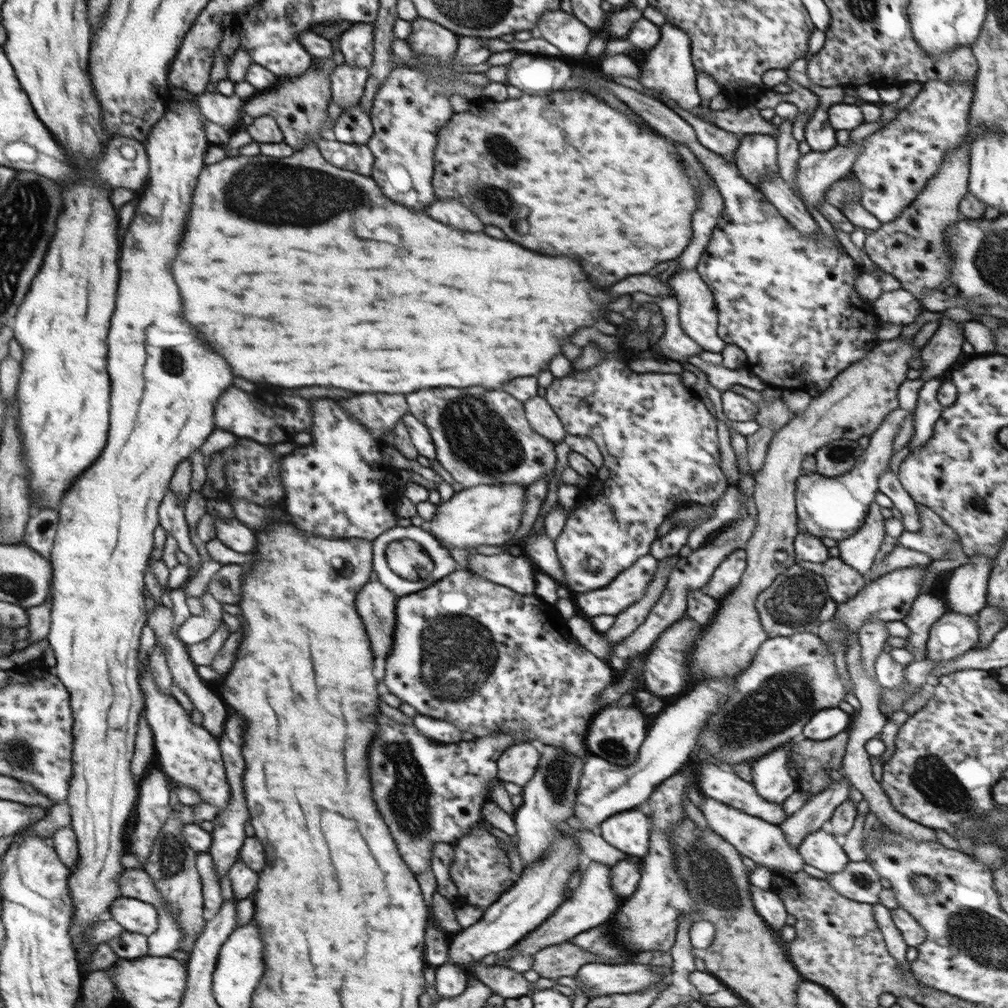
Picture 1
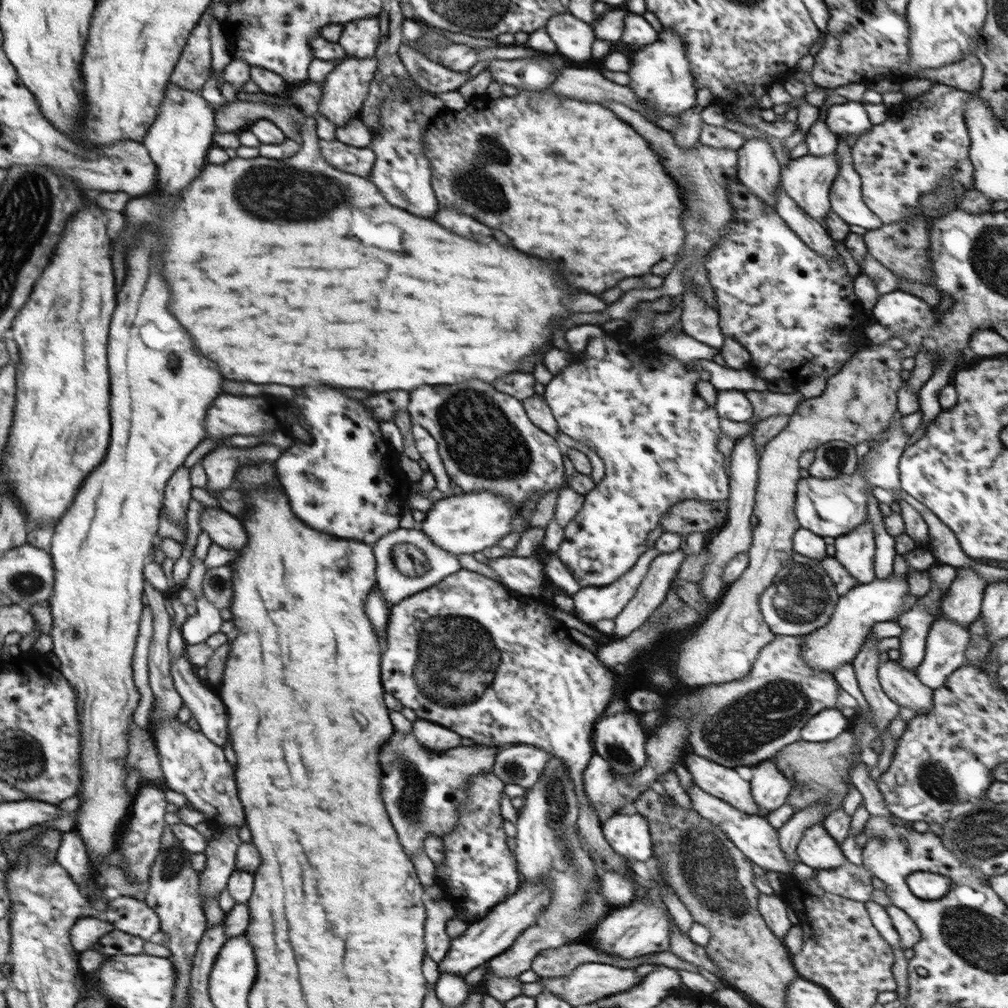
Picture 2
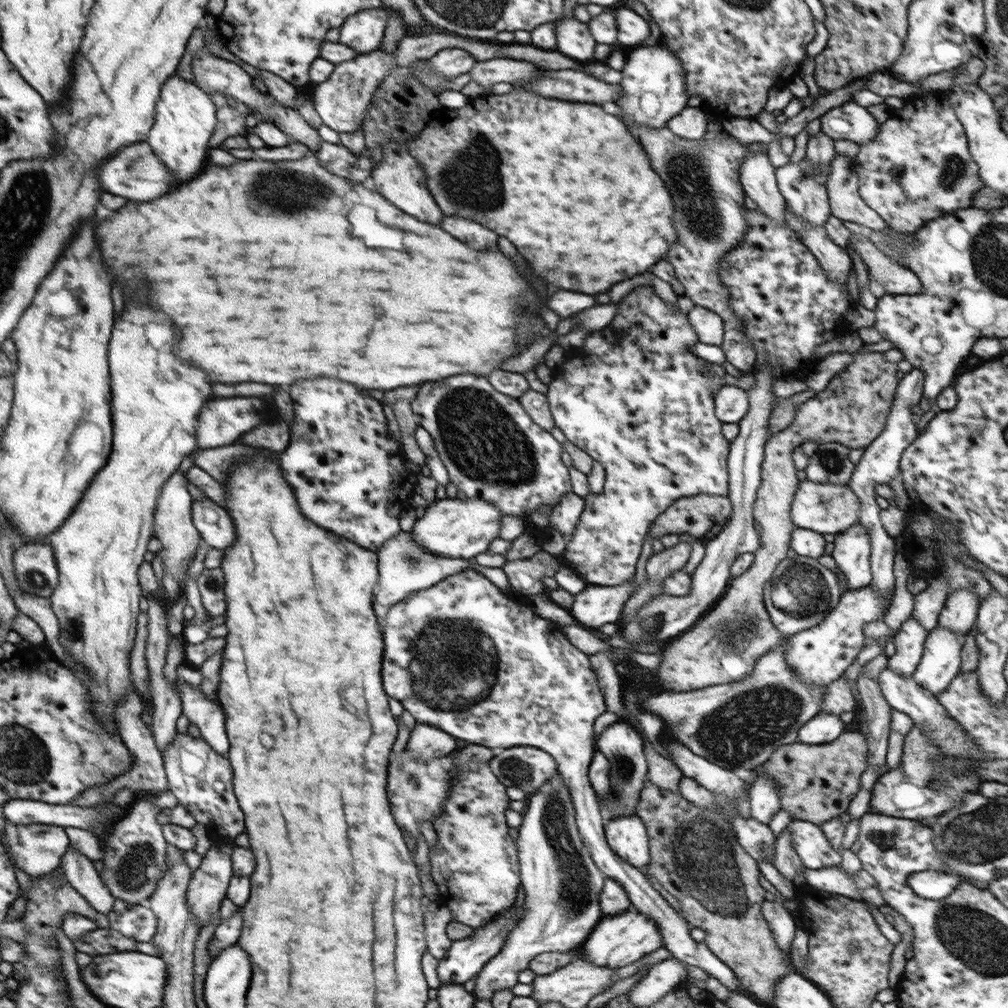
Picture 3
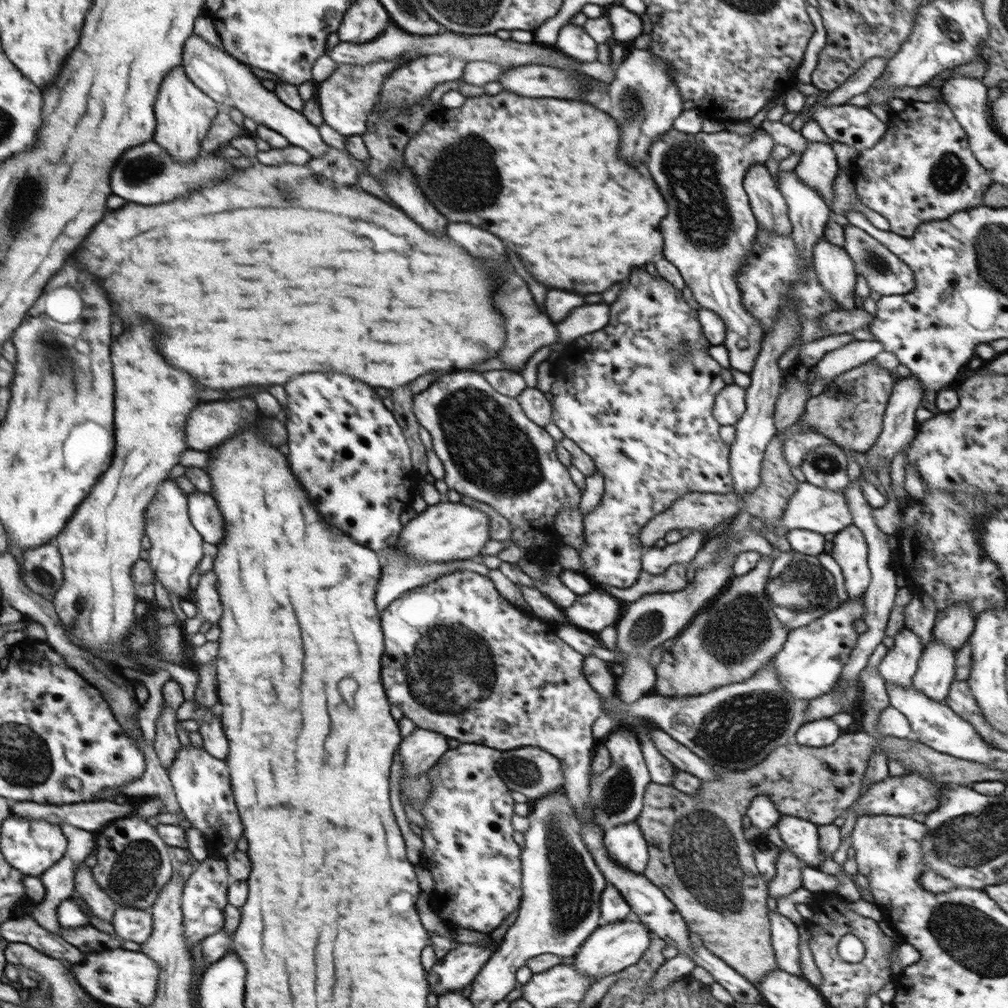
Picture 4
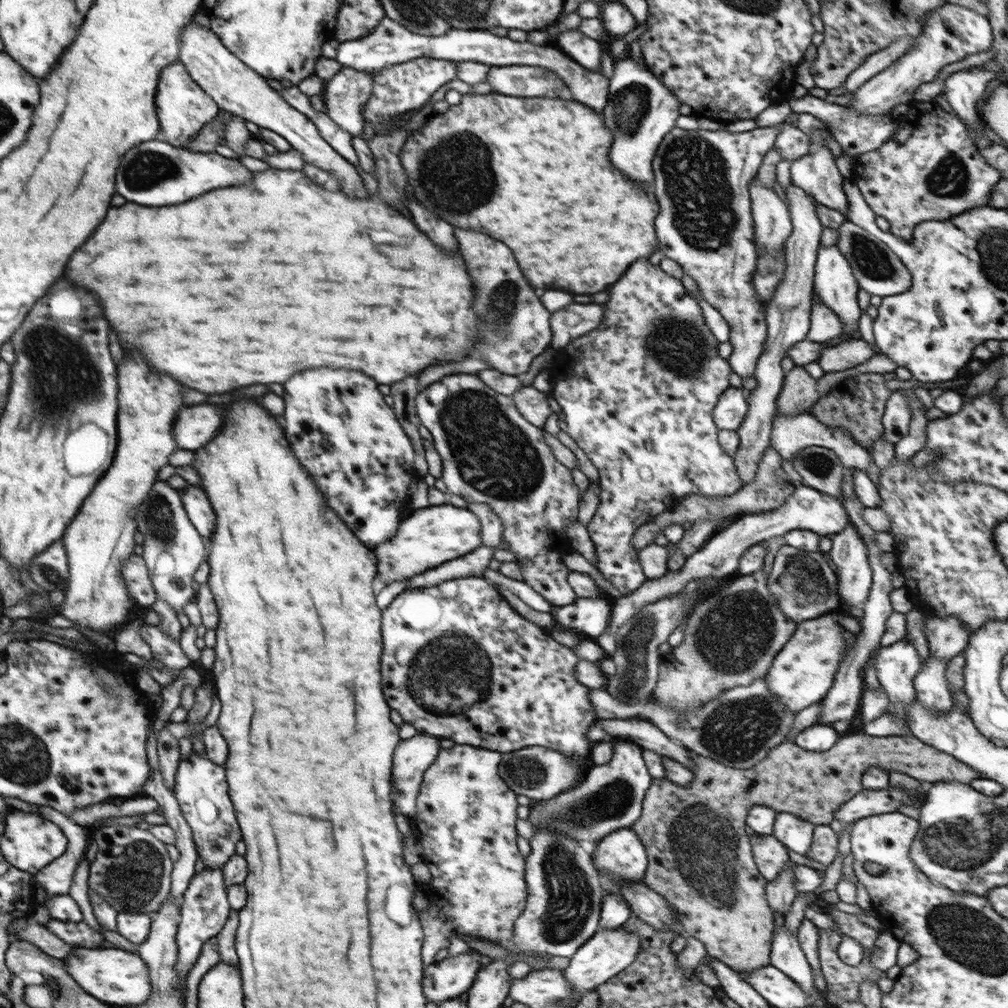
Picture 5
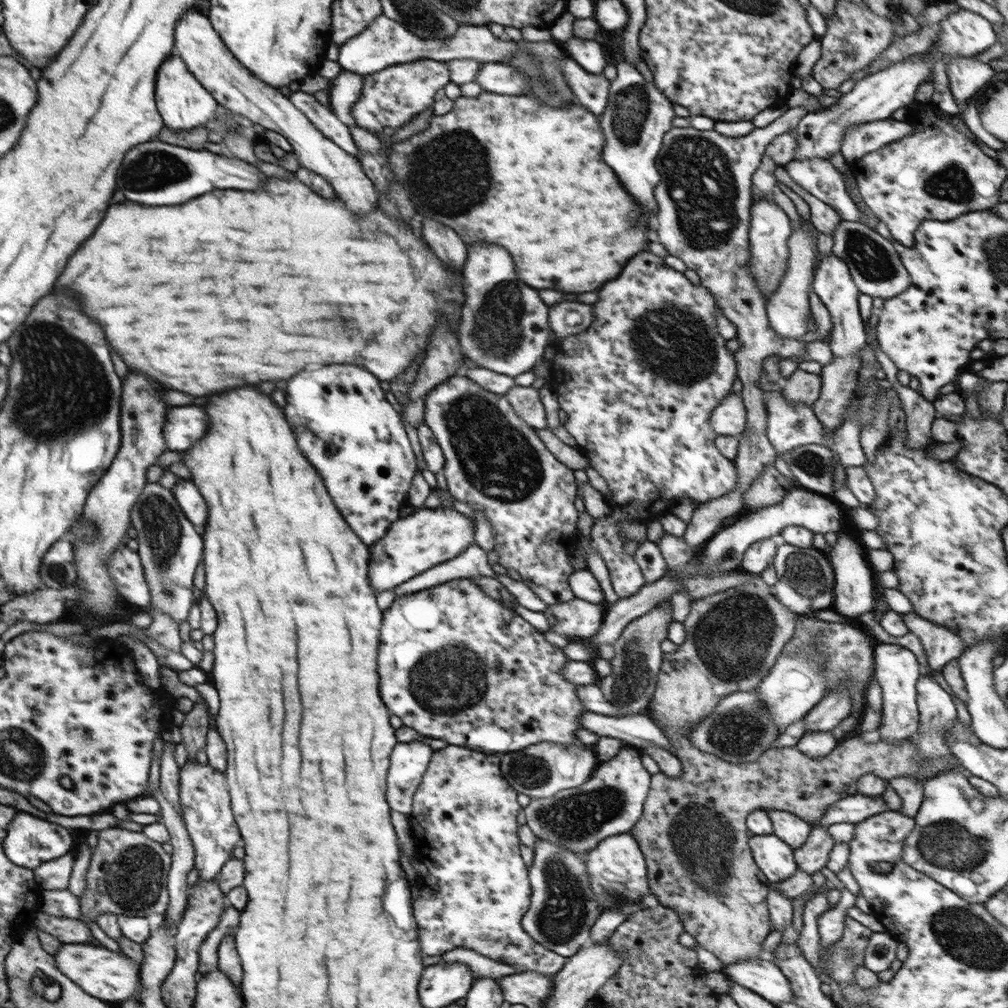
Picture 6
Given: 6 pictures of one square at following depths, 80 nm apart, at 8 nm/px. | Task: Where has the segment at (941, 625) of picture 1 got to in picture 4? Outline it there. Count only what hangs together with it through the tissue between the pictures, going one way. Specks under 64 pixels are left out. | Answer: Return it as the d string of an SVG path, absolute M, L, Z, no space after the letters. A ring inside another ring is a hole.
M932 637L923 650L911 686L939 704L945 704L954 681L955 654L956 650Z

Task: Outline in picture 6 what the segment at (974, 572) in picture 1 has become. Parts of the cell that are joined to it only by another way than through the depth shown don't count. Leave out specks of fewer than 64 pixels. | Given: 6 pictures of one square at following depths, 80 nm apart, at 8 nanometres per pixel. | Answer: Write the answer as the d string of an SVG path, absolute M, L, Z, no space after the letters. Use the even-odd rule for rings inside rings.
M914 612L901 615L909 630L923 644L927 670L922 667L922 674L941 672L945 664L964 652L962 639L953 630L934 624Z

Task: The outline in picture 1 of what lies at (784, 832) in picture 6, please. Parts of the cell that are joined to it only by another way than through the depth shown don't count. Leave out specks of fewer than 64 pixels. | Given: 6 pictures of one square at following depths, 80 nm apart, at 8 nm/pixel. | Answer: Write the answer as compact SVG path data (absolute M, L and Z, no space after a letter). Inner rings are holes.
M824 830L808 834L797 851L806 864L827 874L840 872L850 861L842 849L842 841Z

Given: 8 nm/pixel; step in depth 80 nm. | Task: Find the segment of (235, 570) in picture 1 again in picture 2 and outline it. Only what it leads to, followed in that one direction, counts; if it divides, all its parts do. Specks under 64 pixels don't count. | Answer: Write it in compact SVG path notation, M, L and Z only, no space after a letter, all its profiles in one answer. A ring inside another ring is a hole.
M228 564L207 569L203 576L203 595L219 610L229 608L232 604L232 577L233 570Z

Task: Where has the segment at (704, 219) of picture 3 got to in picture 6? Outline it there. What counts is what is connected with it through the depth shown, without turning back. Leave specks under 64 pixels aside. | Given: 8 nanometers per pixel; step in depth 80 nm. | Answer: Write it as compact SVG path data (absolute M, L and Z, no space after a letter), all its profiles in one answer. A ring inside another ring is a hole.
M797 106L788 108L779 118L764 128L755 127L748 135L738 137L728 137L719 134L717 131L700 131L692 127L678 128L672 127L665 135L664 140L657 156L657 168L661 180L654 190L660 214L658 214L658 238L666 251L672 256L684 261L686 267L694 270L700 277L700 282L707 291L711 292L715 303L721 308L722 314L732 324L736 325L736 340L740 342L740 349L736 351L735 359L738 363L737 378L741 380L743 389L741 397L744 401L746 413L746 426L743 435L740 435L737 455L733 463L738 475L738 488L735 491L727 492L720 498L702 502L692 515L687 529L683 534L683 539L693 550L699 550L712 538L722 526L724 518L739 513L743 508L743 494L750 489L750 485L760 477L769 464L773 464L778 455L777 450L770 444L767 435L767 409L763 396L765 391L758 386L758 381L763 378L763 362L772 355L778 354L780 357L796 358L803 360L808 353L806 343L800 340L782 338L778 336L768 320L766 301L754 283L754 277L750 273L750 224L751 224L751 196L752 196L752 174L759 168L762 156L765 154L766 147L775 136L780 136L797 128L800 119L809 113L807 108Z

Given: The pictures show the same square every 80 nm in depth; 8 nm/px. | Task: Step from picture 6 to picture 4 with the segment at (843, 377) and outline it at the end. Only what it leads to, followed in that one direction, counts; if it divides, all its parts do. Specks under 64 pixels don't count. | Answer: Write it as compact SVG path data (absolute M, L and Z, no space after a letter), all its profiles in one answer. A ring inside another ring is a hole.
M820 239L814 243L813 262L820 285L841 306L842 310L854 310L856 271L849 254L840 246Z

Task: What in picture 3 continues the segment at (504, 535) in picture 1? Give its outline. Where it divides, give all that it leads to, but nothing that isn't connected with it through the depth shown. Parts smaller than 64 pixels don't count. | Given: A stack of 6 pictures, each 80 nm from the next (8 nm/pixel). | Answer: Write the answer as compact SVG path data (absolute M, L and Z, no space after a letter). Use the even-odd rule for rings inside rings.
M446 497L429 503L424 515L416 519L410 533L414 533L417 544L432 554L448 558L474 559L478 554L488 552L492 540L498 538L500 517L503 515L499 508L483 498L467 498L462 501Z

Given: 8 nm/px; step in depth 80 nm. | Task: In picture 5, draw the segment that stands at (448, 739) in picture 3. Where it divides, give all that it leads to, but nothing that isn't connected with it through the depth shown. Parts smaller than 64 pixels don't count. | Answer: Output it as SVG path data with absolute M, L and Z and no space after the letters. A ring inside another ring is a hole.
M417 733L414 737L401 740L394 750L391 784L391 799L400 810L401 814L410 820L416 818L417 796L423 781L425 770L436 760L436 756L442 752L440 737L430 736L427 733Z

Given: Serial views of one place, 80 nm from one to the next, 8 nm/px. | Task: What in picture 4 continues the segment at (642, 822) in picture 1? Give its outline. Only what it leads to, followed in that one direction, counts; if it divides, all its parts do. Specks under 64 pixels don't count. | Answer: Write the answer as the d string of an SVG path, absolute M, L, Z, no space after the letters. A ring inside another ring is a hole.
M637 822L618 825L604 831L603 845L610 858L622 868L646 873L649 850Z

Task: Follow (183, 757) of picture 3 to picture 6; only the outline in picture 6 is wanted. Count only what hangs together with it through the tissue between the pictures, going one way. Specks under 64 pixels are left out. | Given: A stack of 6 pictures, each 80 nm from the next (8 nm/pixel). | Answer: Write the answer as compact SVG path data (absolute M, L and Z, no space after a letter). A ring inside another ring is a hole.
M188 763L180 769L180 804L182 816L186 829L190 835L195 850L195 868L198 869L199 880L212 880L221 868L232 857L232 850L236 846L243 846L243 840L236 825L233 810L231 809L231 798L224 773L210 767L210 764Z

